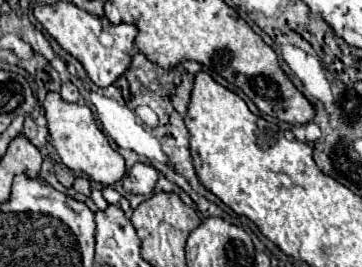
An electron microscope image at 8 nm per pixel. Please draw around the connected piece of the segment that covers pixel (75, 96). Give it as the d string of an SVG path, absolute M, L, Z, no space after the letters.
M64 82L64 84L62 84L60 96L62 96L62 100L66 100L66 102L78 102L78 100L80 100L80 92L78 92L78 88L76 88L72 82Z

